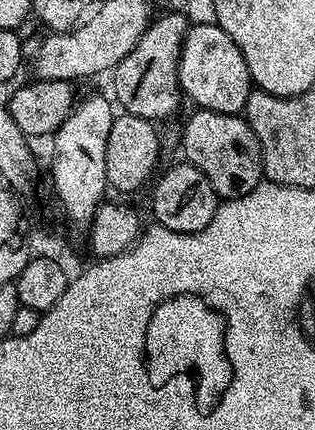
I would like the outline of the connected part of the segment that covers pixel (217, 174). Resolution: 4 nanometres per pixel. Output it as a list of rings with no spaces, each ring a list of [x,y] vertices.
[[[196,109],[193,112],[193,115],[185,121],[184,132],[180,135],[180,147],[184,150],[183,158],[190,165],[194,165],[194,169],[202,169],[202,173],[206,173],[206,181],[210,181],[210,185],[214,185],[214,193],[221,200],[237,199],[250,193],[250,189],[257,187],[264,179],[264,166],[260,156],[258,137],[247,119],[240,115],[203,109]]]

